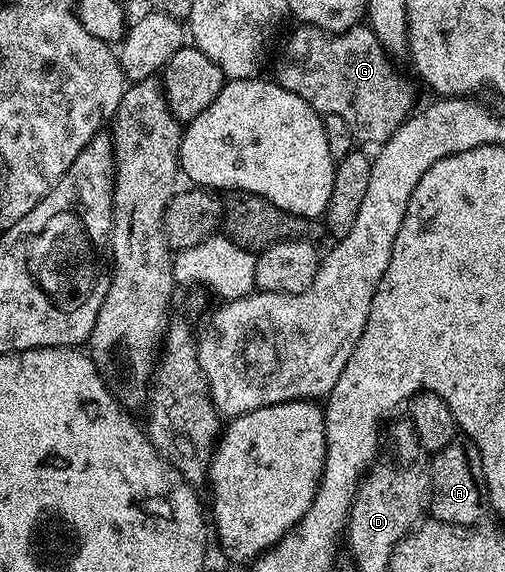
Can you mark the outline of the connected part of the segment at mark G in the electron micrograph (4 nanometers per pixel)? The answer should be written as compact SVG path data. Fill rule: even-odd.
M297 26L277 60L275 80L284 88L299 94L299 98L303 98L303 102L310 104L317 112L325 116L339 114L339 118L343 118L343 122L351 126L354 141L361 143L362 140L365 144L380 146L387 142L387 138L391 138L391 134L395 134L395 130L399 130L399 126L409 119L415 108L413 92L409 89L408 82L393 69L389 60L392 60L390 53L386 52L377 35L368 26L332 34L325 33L321 28Z

